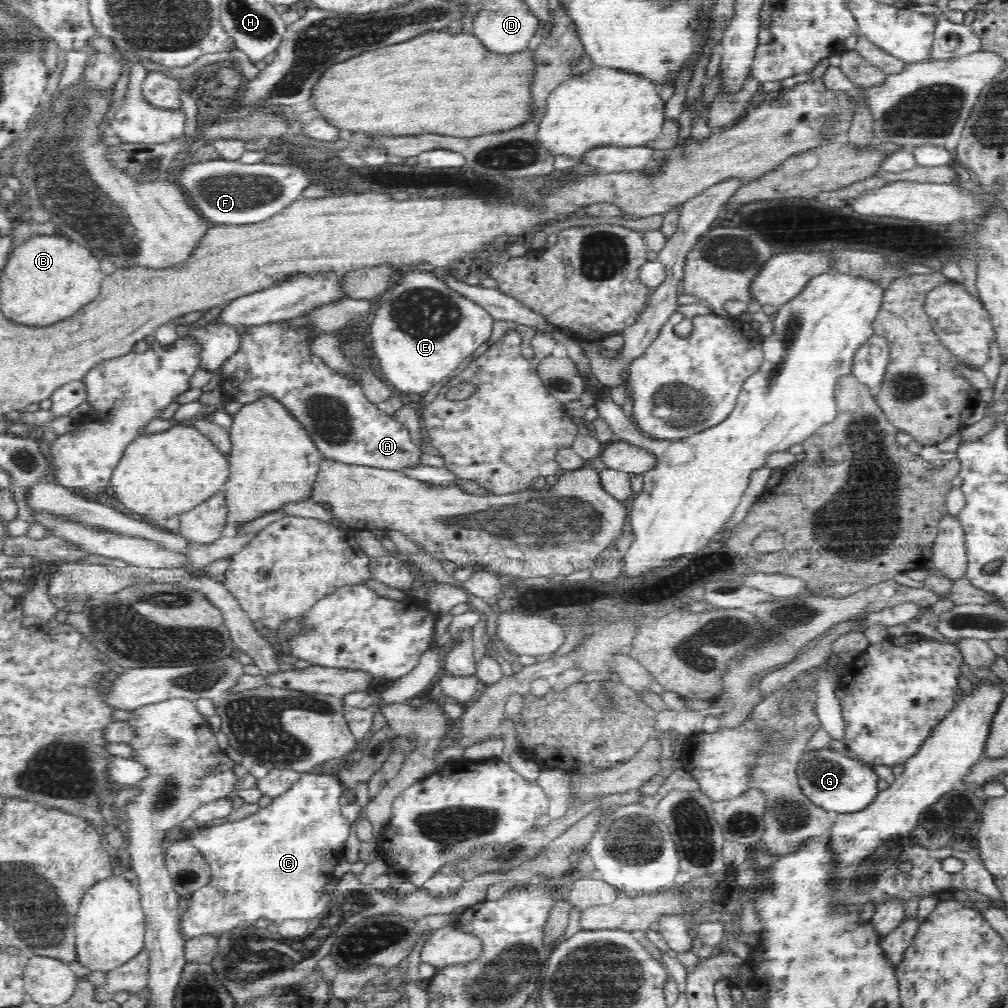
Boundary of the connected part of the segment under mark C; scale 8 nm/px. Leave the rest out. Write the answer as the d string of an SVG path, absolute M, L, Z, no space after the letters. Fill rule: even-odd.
M301 773L300 778L290 786L290 790L286 790L284 794L273 798L268 806L264 808L259 807L258 812L248 816L248 818L241 818L237 821L228 820L220 825L195 829L190 839L192 844L200 851L202 858L205 858L206 862L210 865L212 878L210 878L210 882L206 886L203 886L200 890L196 890L196 892L192 892L187 898L188 910L182 913L182 922L180 922L184 940L188 941L189 939L203 935L220 936L222 933L232 931L234 928L238 929L255 924L260 918L265 918L267 921L274 922L278 926L282 922L291 919L310 922L322 913L325 913L331 900L330 894L325 891L325 886L329 884L330 880L335 878L333 872L334 868L338 866L338 862L343 859L344 842L354 836L351 822L340 812L341 805L338 802L340 802L343 789L340 779L334 773Z

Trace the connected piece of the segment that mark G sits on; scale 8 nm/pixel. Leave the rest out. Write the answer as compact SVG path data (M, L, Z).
M829 747L803 753L797 768L799 785L805 797L815 806L837 813L853 813L865 809L879 793L878 774L872 766Z

